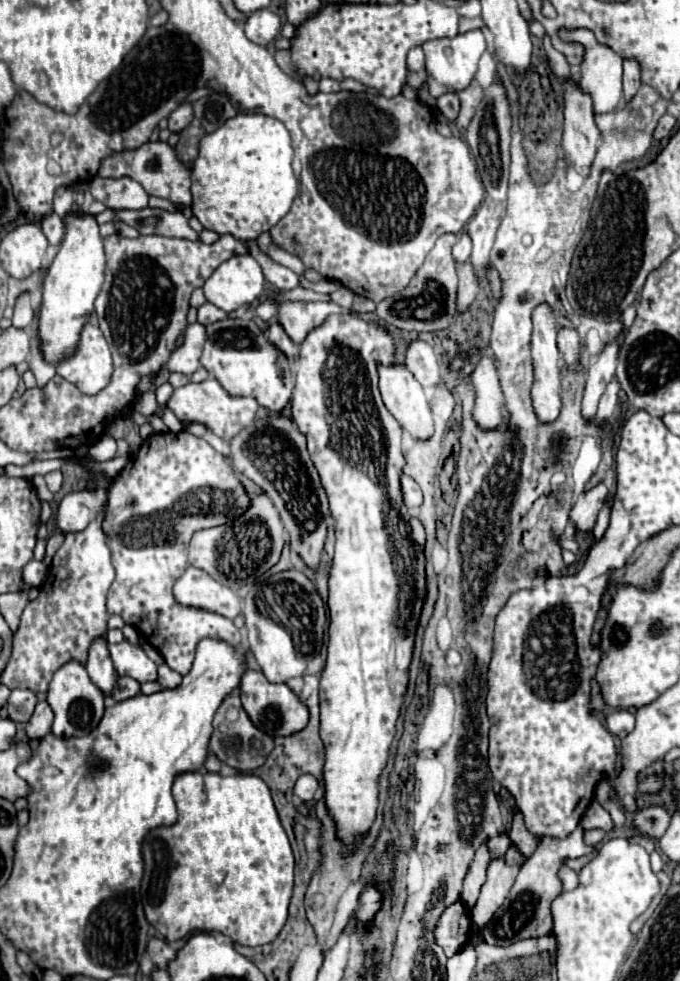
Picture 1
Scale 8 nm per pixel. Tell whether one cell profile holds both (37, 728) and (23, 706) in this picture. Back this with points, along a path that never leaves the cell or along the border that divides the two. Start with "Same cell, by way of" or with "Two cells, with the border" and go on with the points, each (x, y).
Two cells, with the border (23, 726), (31, 720), (35, 707), (37, 706), (37, 703), (41, 700), (41, 698)

